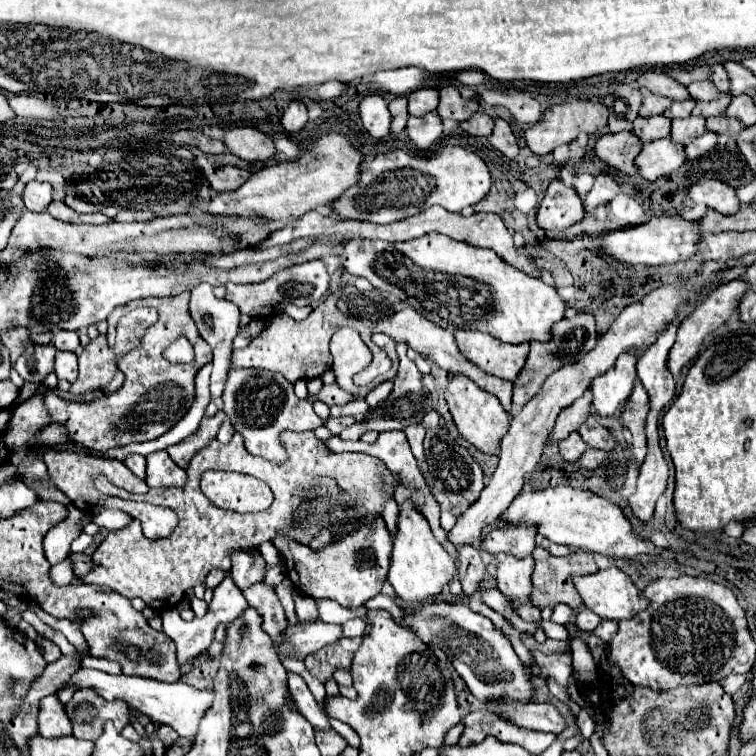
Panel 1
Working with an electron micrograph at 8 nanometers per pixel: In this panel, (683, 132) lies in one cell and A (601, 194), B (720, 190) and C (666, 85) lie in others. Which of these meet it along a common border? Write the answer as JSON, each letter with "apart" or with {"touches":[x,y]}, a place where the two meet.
{"A":"apart","B":"apart","C":"apart"}

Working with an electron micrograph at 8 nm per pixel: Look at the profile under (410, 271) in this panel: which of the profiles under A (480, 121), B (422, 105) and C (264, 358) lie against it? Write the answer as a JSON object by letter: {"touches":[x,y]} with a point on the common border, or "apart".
{"A":"apart","B":"apart","C":{"touches":[422,314]}}

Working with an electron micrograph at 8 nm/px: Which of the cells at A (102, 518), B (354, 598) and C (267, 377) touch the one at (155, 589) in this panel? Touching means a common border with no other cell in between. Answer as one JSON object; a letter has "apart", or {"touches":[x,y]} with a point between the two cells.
{"A":{"touches":[121,528]},"B":{"touches":[304,543]},"C":{"touches":[255,454]}}

